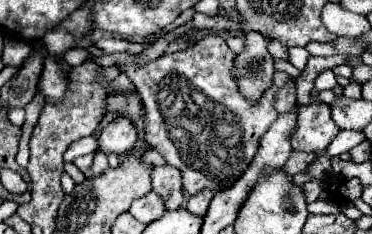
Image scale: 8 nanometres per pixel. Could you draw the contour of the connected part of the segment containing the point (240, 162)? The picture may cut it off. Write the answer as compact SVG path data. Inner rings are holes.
M210 34L188 50L164 54L142 66L138 66L134 58L134 54L121 52L102 57L90 54L87 60L103 67L116 67L138 88L146 108L144 140L156 148L168 164L182 172L182 184L190 196L202 192L202 188L210 188L212 192L230 188L252 162L262 134L278 118L274 102L278 90L290 82L292 76L276 72L272 86L256 102L246 100L232 74L236 54L218 34ZM152 70L158 72L156 80L150 76Z

